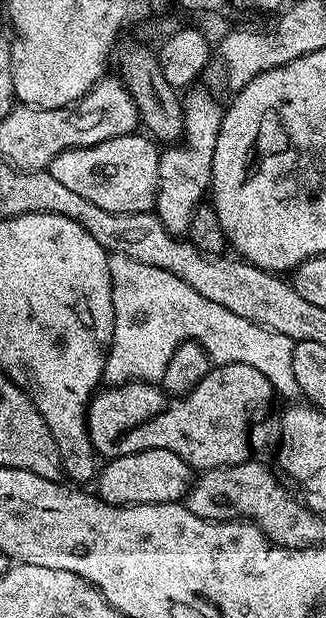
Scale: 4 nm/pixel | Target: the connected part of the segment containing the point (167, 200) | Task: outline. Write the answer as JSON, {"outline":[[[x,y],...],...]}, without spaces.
{"outline":[[[188,91],[183,100],[185,126],[182,142],[164,147],[159,157],[159,196],[155,199],[154,211],[165,228],[178,236],[188,233],[194,212],[208,195],[213,150],[217,146],[217,134],[225,111],[224,105],[219,105],[209,93],[195,91]]]}

